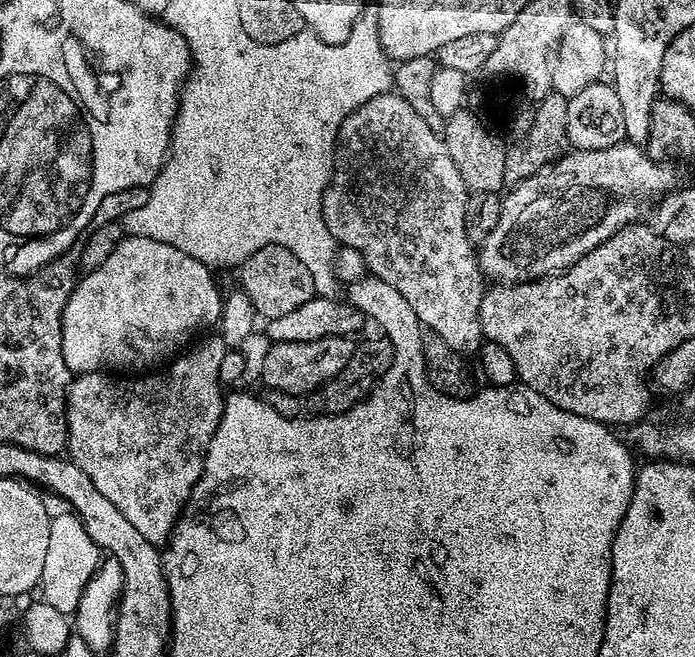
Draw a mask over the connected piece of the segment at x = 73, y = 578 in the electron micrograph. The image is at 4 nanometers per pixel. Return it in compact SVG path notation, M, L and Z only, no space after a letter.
M72 512L54 516L50 528L49 549L38 585L39 591L42 590L41 599L67 616L73 615L86 584L99 567L101 556L97 544L87 534L79 516Z

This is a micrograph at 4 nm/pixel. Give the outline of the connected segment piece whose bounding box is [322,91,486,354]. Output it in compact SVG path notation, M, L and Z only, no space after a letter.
M390 91L370 98L370 102L355 108L342 122L336 139L336 166L332 169L332 180L322 198L322 212L326 218L326 226L332 237L336 239L337 245L358 250L358 254L364 259L365 269L385 284L394 286L398 294L406 298L410 310L414 310L417 321L421 325L424 323L428 332L438 334L438 338L442 338L442 342L446 342L450 350L461 354L479 353L480 346L485 341L484 332L480 329L480 307L486 291L486 277L480 271L477 249L466 234L466 202L469 195L466 182L462 182L462 174L458 174L458 166L454 166L454 158L450 158L443 139L437 132L430 130L426 122L422 122L422 117L410 107L410 102L406 102L406 98L397 96L395 91Z

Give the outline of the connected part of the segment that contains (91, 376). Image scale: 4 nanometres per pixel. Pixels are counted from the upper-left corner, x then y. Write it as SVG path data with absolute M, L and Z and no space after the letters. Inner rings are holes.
M219 335L207 336L203 337L205 340L201 344L193 343L187 350L181 351L171 361L173 364L165 372L153 371L148 374L153 374L153 376L148 376L145 380L119 380L116 377L119 375L109 374L107 371L81 372L73 379L72 385L68 387L68 406L66 409L68 417L67 459L73 460L82 470L82 474L86 474L90 478L90 482L94 482L94 487L108 501L114 502L114 506L118 506L118 514L122 514L122 518L126 518L126 522L130 522L130 526L134 526L134 530L138 530L138 534L142 534L142 538L146 538L146 542L157 546L167 545L168 537L172 535L176 522L180 519L180 510L190 498L190 494L202 474L206 450L210 446L210 438L214 438L214 430L218 430L218 422L222 418L225 393L222 391L222 385L219 380L219 366L222 365L226 345Z

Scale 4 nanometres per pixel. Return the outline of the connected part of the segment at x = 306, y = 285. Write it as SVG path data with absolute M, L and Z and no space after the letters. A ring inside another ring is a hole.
M277 244L262 246L262 250L250 254L250 258L246 258L246 262L240 265L238 275L240 275L239 291L249 296L257 317L265 321L282 318L282 314L293 312L298 306L310 302L316 295L314 278L310 278L310 270L306 270L306 266L302 266L302 262L298 262L298 258L290 254L286 246Z

